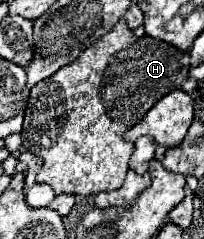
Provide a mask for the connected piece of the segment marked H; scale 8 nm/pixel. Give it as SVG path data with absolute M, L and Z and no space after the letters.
M120 19L110 33L98 39L92 47L84 49L76 61L56 71L52 79L40 81L36 87L32 87L24 115L24 129L20 135L22 145L44 161L40 173L36 175L36 183L50 185L56 195L98 195L102 191L122 187L130 155L134 153L134 145L124 143L124 133L134 127L156 101L160 101L170 91L180 89L188 77L188 71L188 53L176 51L176 47L148 35L136 37L124 19Z

